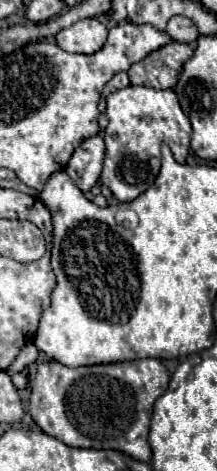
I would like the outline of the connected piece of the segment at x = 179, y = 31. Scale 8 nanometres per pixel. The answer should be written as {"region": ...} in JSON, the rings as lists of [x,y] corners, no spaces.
{"region":[[[173,16],[167,24],[167,30],[165,30],[173,40],[177,42],[185,42],[185,44],[193,44],[197,38],[199,38],[199,30],[197,26],[185,18],[185,16]]]}

